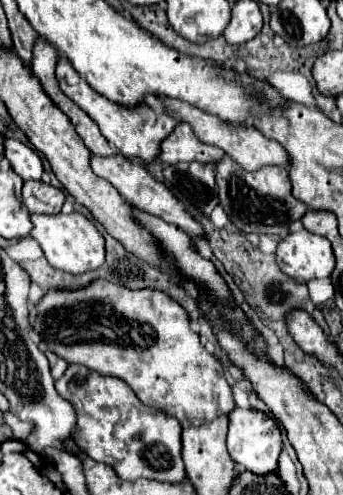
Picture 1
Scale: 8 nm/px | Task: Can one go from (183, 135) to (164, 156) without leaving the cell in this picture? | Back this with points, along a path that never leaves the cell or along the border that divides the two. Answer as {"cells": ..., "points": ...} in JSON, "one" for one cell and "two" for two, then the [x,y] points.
{"cells":"one","points":[[166,156]]}

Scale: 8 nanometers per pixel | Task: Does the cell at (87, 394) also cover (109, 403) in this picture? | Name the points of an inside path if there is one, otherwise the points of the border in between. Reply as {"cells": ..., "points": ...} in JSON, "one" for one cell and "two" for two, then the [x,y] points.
{"cells":"one","points":[[99,397]]}

